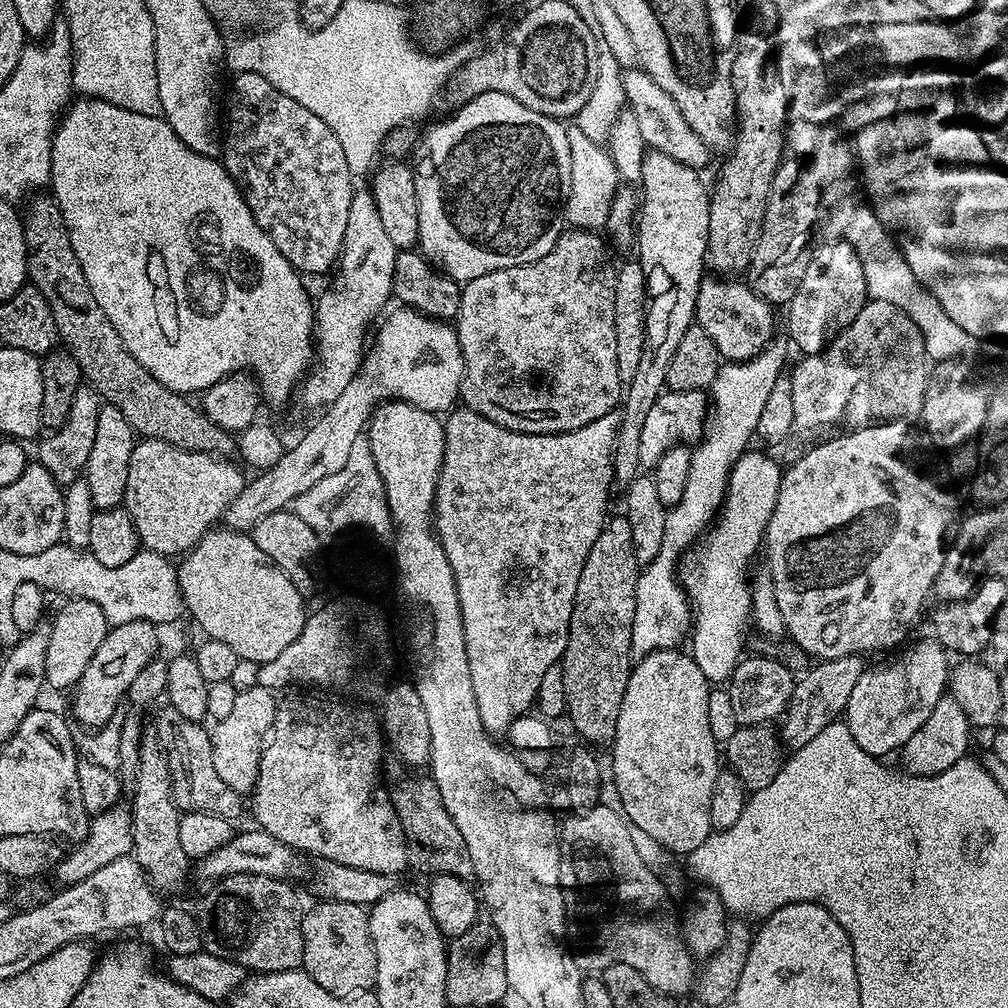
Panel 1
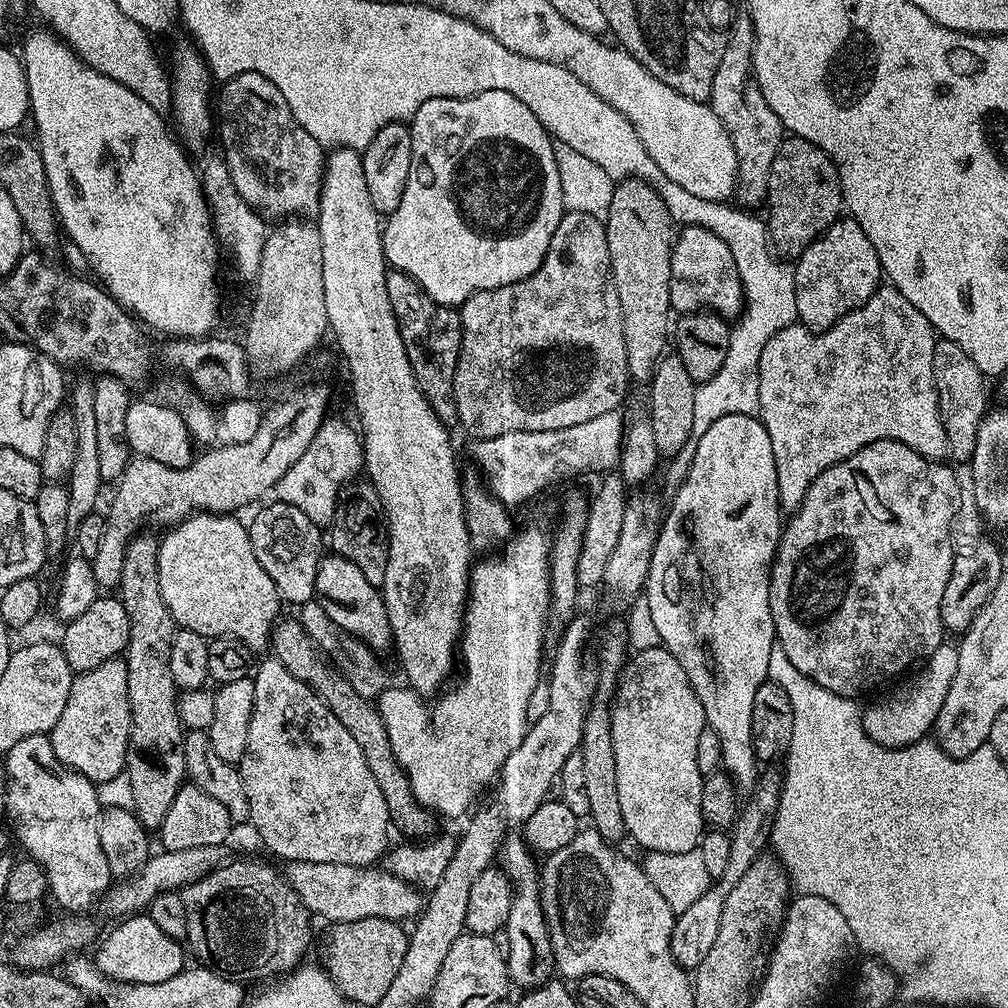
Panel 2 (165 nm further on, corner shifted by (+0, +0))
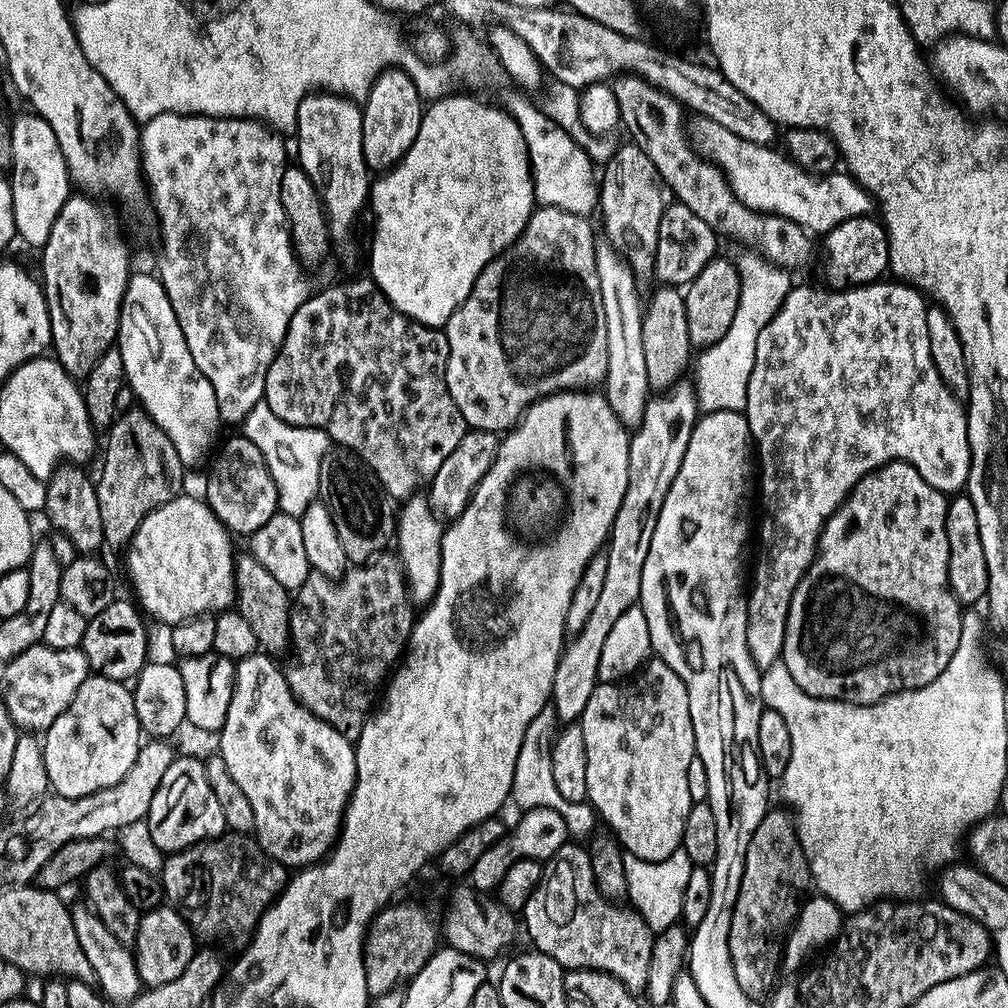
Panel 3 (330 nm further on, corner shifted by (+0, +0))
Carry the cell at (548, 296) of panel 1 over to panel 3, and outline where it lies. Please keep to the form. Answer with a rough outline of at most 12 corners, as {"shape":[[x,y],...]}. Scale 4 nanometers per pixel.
{"shape":[[537,207],[442,329],[469,429],[603,385],[587,216]]}

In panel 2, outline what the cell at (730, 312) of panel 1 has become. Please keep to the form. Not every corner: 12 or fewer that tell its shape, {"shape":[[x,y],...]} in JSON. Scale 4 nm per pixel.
{"shape":[[697,224],[675,233],[671,311],[735,321],[742,278],[730,246]]}

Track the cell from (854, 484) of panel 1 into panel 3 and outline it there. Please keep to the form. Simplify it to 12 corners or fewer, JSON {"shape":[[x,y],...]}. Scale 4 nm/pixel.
{"shape":[[895,460],[820,531],[782,663],[814,698],[926,686],[962,638],[949,497]]}

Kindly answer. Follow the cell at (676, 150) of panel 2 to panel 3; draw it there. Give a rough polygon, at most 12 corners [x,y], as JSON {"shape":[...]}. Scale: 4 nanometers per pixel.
{"shape":[[696,116],[692,147],[750,210],[826,234],[873,211],[844,170],[783,151]]}

